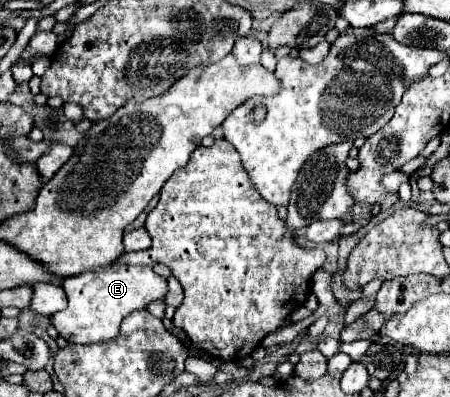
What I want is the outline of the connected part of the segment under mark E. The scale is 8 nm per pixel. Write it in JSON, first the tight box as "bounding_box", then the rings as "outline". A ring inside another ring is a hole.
{"bounding_box":[51,265,167,343],"outline":[[[121,265],[119,269],[101,267],[67,277],[63,289],[69,297],[69,305],[51,317],[53,327],[71,343],[103,343],[119,333],[123,317],[145,309],[155,299],[163,299],[167,293],[167,279],[157,275],[149,265]]]}

